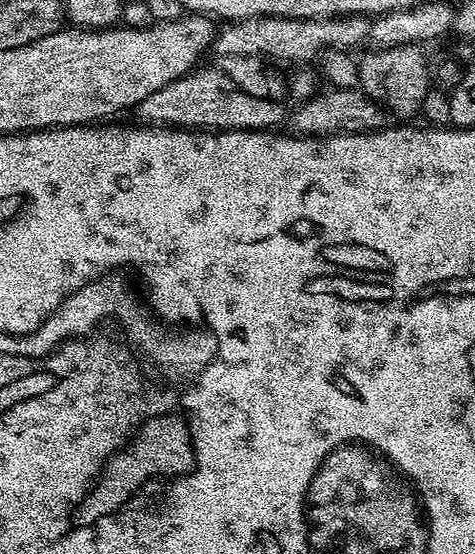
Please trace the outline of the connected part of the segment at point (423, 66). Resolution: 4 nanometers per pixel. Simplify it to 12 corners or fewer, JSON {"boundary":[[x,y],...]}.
{"boundary":[[421,45],[359,57],[363,94],[395,119],[419,113],[432,89]]}

